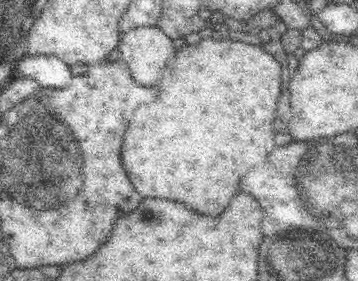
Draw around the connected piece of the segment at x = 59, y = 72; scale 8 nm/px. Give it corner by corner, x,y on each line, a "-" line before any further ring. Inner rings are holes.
55,54
27,55
27,59
19,61
16,74
32,75
38,79
41,87
68,87
79,71

